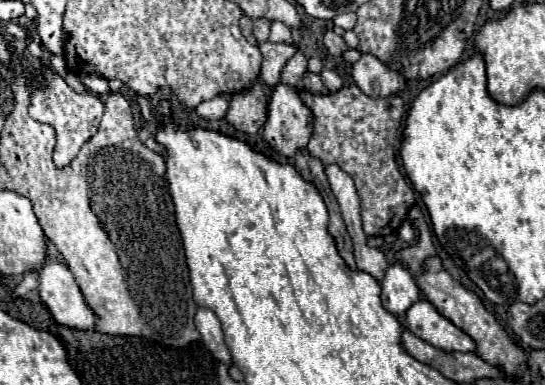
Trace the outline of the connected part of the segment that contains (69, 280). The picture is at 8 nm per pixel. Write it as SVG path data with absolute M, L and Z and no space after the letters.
M55 260L45 264L39 276L39 296L55 322L79 330L95 328L97 316L85 304L85 296L81 296L81 288L65 264Z

